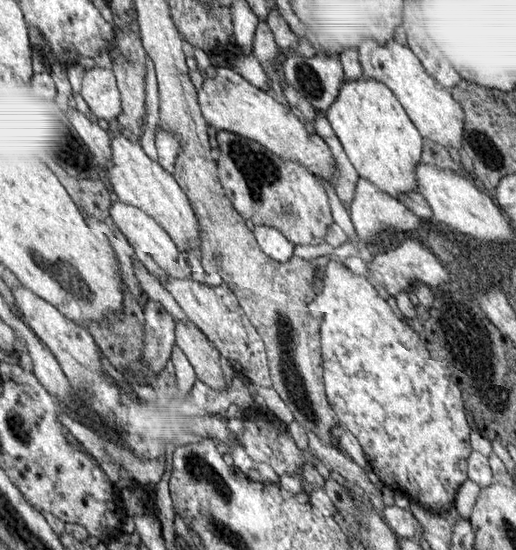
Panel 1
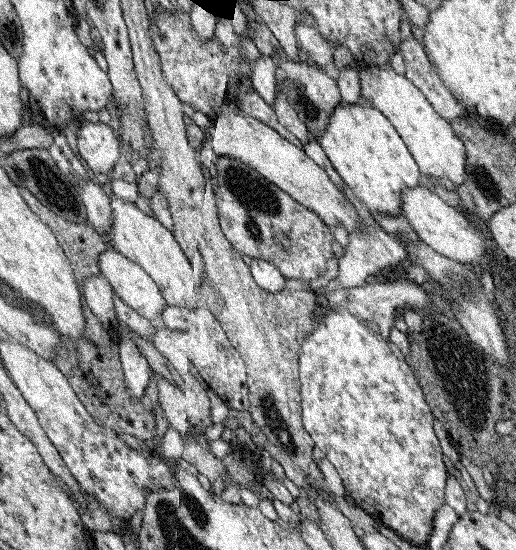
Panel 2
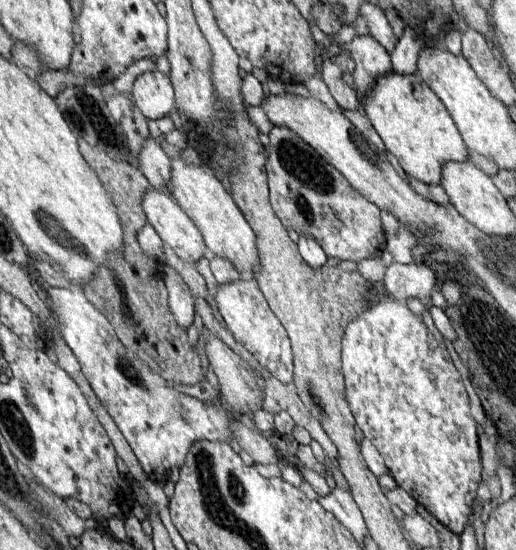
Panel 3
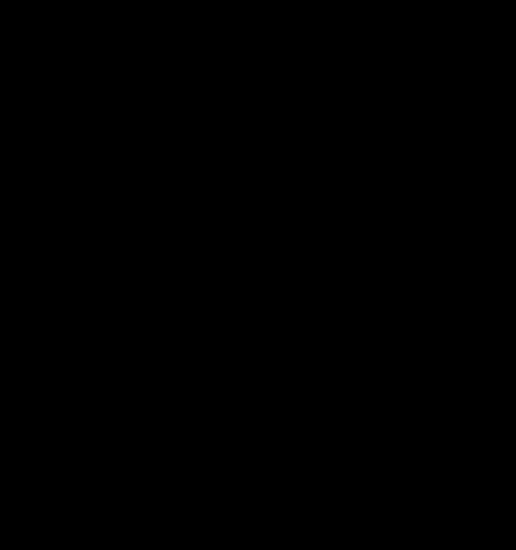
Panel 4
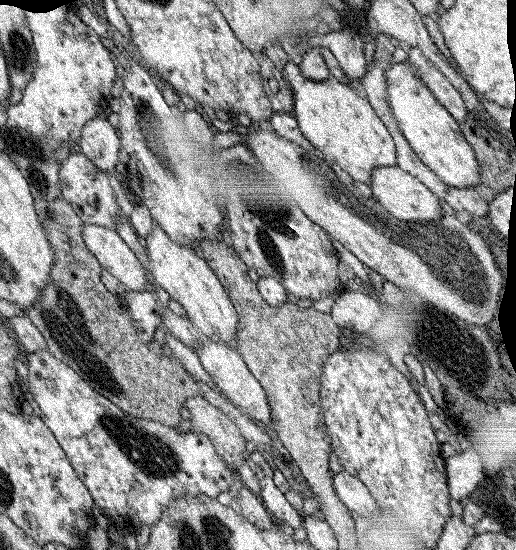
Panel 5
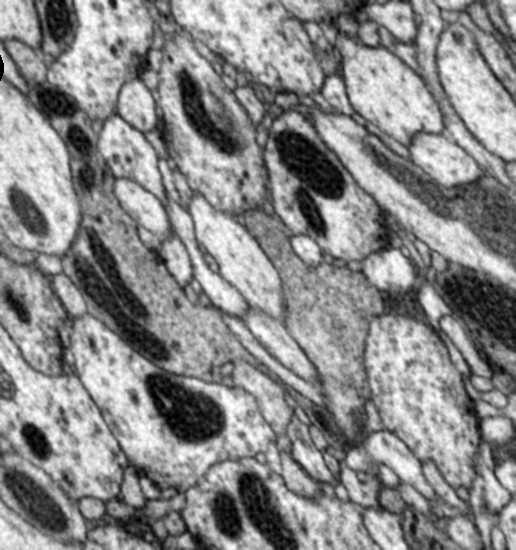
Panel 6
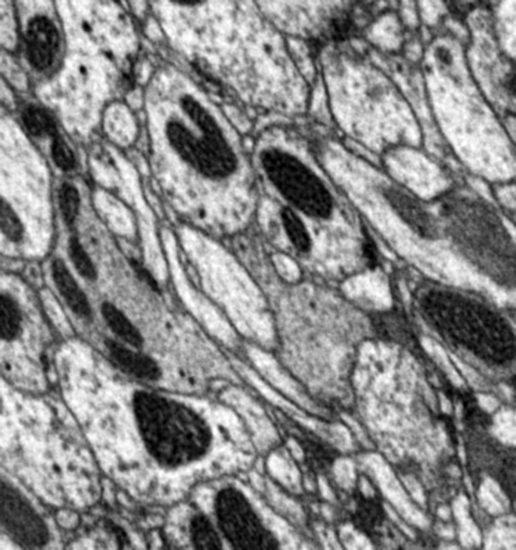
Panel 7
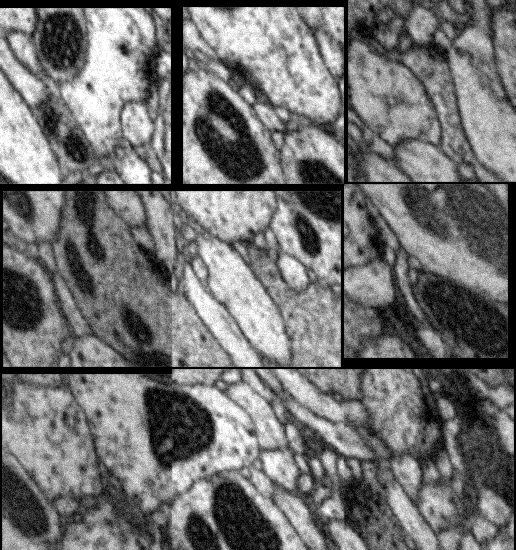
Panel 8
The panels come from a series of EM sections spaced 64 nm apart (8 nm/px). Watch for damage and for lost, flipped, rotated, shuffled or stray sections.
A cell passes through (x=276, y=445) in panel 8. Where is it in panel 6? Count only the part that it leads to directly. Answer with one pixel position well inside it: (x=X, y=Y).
(x=281, y=417)

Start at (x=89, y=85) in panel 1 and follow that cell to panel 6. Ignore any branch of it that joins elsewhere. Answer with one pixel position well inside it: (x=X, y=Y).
(x=136, y=105)

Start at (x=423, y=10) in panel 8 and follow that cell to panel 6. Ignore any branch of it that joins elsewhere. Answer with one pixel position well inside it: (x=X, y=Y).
(x=398, y=16)

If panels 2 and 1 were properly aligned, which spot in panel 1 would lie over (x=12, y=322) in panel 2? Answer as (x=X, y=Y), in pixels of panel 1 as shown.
(x=39, y=282)

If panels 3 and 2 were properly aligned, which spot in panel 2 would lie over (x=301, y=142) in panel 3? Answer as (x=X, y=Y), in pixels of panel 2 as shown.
(x=253, y=170)

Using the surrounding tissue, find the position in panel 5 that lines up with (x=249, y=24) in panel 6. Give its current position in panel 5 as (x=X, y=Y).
(x=202, y=55)

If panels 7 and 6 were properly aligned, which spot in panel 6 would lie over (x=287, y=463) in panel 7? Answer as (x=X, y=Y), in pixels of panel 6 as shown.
(x=309, y=448)

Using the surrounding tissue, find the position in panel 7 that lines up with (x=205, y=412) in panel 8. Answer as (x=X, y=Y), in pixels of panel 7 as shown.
(x=203, y=421)

